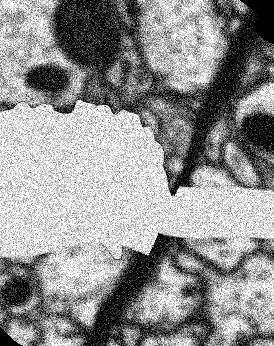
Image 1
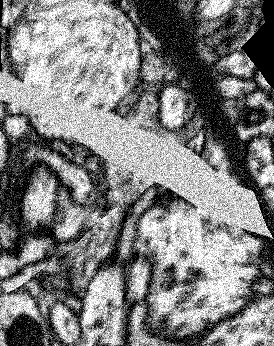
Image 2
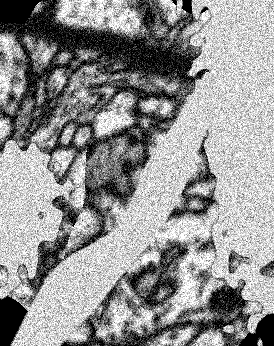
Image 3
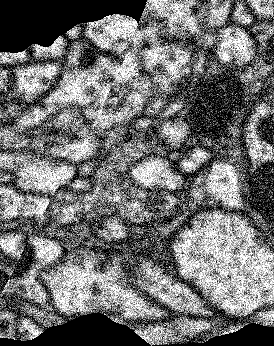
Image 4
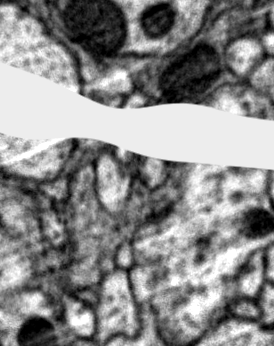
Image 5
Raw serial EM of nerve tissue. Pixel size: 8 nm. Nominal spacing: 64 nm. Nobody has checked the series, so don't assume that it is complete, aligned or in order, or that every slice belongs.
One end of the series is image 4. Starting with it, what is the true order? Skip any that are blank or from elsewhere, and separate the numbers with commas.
4, 3, 5, 2, 1

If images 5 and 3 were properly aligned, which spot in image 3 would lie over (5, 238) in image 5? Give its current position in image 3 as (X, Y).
(10, 48)

